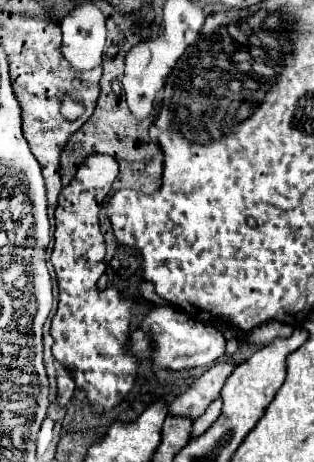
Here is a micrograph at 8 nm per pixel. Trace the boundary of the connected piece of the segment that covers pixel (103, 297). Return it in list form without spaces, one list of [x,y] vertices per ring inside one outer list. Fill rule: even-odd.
[[[91,154],[77,170],[75,178],[69,186],[65,186],[59,194],[59,204],[55,210],[55,248],[51,254],[51,263],[57,272],[59,282],[59,308],[51,322],[51,336],[55,338],[52,346],[53,358],[61,362],[71,374],[77,388],[85,390],[89,402],[95,410],[111,410],[117,406],[133,388],[137,358],[129,352],[129,320],[131,320],[131,300],[125,300],[117,288],[107,288],[103,292],[97,290],[97,282],[105,272],[105,242],[99,230],[99,206],[111,190],[111,184],[119,172],[117,160],[107,154]]]

